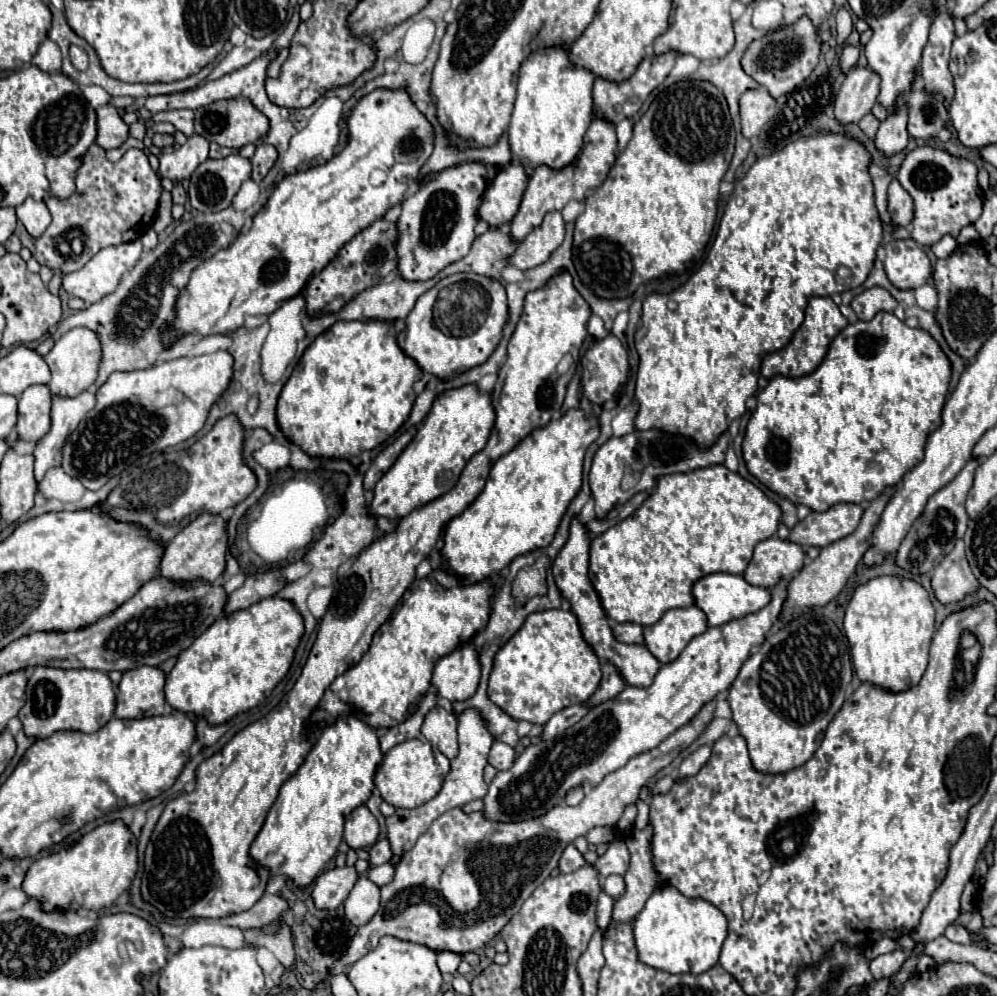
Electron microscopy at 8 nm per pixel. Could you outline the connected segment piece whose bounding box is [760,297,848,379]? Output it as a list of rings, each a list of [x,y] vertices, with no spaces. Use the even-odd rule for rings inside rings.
[[[810,297],[808,307],[806,307],[806,319],[800,325],[800,329],[794,333],[792,341],[782,347],[780,351],[774,351],[762,359],[760,373],[770,379],[774,375],[784,375],[784,377],[802,377],[812,373],[824,359],[824,353],[828,351],[828,345],[832,339],[848,325],[846,317],[840,313],[838,305],[830,297]]]

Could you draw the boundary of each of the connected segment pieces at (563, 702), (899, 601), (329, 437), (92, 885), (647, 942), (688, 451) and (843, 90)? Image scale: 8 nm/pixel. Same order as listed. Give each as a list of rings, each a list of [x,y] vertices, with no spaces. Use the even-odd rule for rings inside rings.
[[[548,609],[530,613],[524,625],[494,655],[488,695],[512,719],[544,725],[562,707],[570,707],[576,701],[584,703],[596,691],[600,679],[600,661],[582,639],[576,615]]]
[[[894,575],[868,579],[854,589],[846,607],[844,631],[860,681],[874,683],[886,691],[906,691],[914,687],[926,671],[928,647],[934,635],[934,607],[930,595],[912,579]]]
[[[364,319],[364,321],[336,321],[328,331],[318,335],[296,363],[278,399],[278,423],[282,431],[312,457],[340,457],[350,459],[362,451],[376,449],[382,441],[386,425],[394,431],[408,419],[416,393],[414,383],[422,377],[418,363],[408,357],[396,339],[392,321]]]
[[[116,819],[82,835],[74,847],[36,859],[26,873],[22,889],[28,897],[40,899],[46,911],[68,909],[72,905],[100,911],[110,907],[130,887],[136,871],[138,855],[132,851],[132,831],[124,821]]]
[[[660,887],[654,891],[644,909],[634,919],[634,939],[640,961],[668,973],[704,973],[718,963],[722,943],[728,935],[728,923],[722,911],[710,901],[682,895],[676,887]]]
[[[634,429],[632,433],[628,433],[624,437],[610,437],[596,451],[592,471],[590,471],[590,489],[592,489],[594,501],[596,501],[596,515],[604,517],[610,509],[614,509],[616,505],[622,505],[634,493],[654,489],[658,475],[688,473],[688,471],[694,471],[700,467],[724,463],[724,453],[726,453],[728,443],[730,443],[728,431],[722,433],[712,447],[706,447],[706,449],[698,447],[698,443],[694,443],[694,439],[690,439],[690,437],[684,439],[684,435],[670,435],[670,433],[664,433],[658,429],[648,429],[648,431]],[[628,473],[634,475],[634,477],[630,477],[630,481],[626,477]]]
[[[852,67],[838,91],[834,115],[840,123],[860,121],[878,99],[878,75],[870,67]]]

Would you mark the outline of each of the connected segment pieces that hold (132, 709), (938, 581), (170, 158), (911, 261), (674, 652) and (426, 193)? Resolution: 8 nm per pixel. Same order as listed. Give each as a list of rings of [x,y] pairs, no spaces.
[[[142,665],[126,671],[118,685],[116,717],[140,719],[166,713],[164,681],[166,673],[158,667]]]
[[[958,539],[954,549],[932,571],[932,589],[942,603],[954,603],[978,589],[978,585],[964,555],[964,541]]]
[[[200,135],[190,137],[176,151],[166,151],[164,155],[158,155],[162,177],[172,179],[174,183],[190,179],[196,167],[206,159],[208,159],[208,141]]]
[[[890,241],[884,245],[886,261],[884,269],[888,279],[898,289],[916,289],[924,285],[932,275],[932,265],[926,253],[912,241]]]
[[[698,607],[670,609],[658,623],[644,627],[644,645],[660,665],[666,665],[682,653],[690,639],[704,633],[706,627],[706,617]]]
[[[464,161],[456,167],[448,167],[440,173],[436,173],[428,183],[424,183],[414,195],[408,195],[402,201],[402,215],[398,219],[398,269],[404,279],[408,281],[424,281],[432,279],[438,271],[442,271],[446,265],[462,259],[476,237],[474,227],[478,223],[478,207],[482,203],[482,195],[486,191],[486,167],[480,161]]]

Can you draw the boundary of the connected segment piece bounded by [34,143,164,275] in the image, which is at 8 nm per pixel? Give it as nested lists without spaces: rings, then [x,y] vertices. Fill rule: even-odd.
[[[94,143],[86,153],[82,167],[78,169],[74,195],[64,201],[60,201],[58,197],[50,197],[46,201],[52,223],[40,237],[34,237],[34,259],[60,275],[82,269],[100,249],[142,237],[142,233],[154,221],[162,191],[164,187],[152,171],[144,151],[128,149],[120,161],[110,163],[106,159],[106,151]],[[72,229],[80,231],[80,237],[84,241],[84,249],[80,255],[76,255],[68,245],[60,249],[62,233]]]

